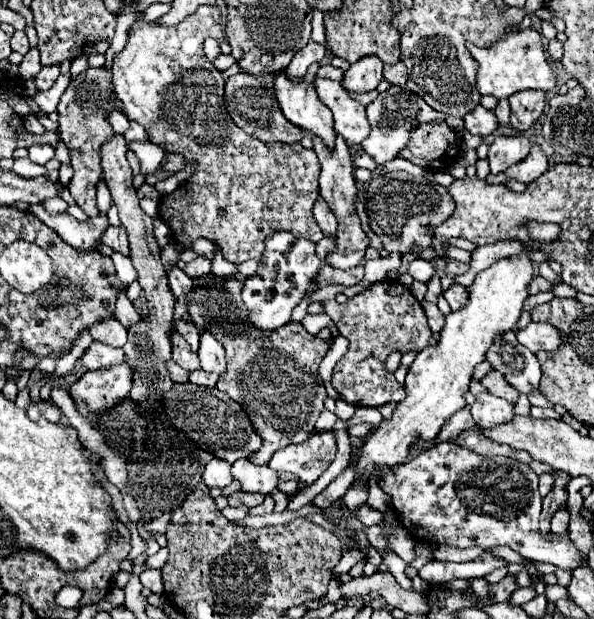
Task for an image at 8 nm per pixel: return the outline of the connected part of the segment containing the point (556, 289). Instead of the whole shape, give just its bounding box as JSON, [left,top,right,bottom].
[551,283,577,298]

